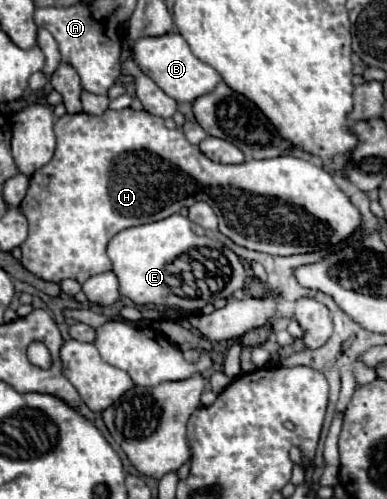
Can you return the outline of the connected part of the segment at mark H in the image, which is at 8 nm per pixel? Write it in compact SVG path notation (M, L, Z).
M131 107L129 109L121 109L121 111L111 111L107 109L101 117L97 115L87 115L87 113L77 113L77 115L63 115L57 119L55 123L55 135L57 135L57 149L55 149L55 155L53 159L41 169L37 171L33 177L31 177L31 185L29 185L29 191L21 203L21 209L25 211L27 219L29 219L29 237L27 241L21 245L21 251L23 251L23 257L21 257L21 263L25 269L29 269L33 275L45 279L45 281L53 281L53 283L61 283L63 279L75 279L79 283L85 283L85 279L97 275L97 273L105 273L105 271L111 271L111 261L107 257L107 243L111 237L115 237L119 231L127 229L127 227L135 227L135 225L141 225L141 223L151 223L151 221L157 221L157 219L165 219L173 213L179 213L181 207L191 207L193 203L197 201L207 201L215 215L219 217L219 231L223 235L227 235L231 241L235 241L237 245L241 247L247 247L247 249L253 249L253 251L261 251L261 253L269 253L269 255L297 255L297 253L313 253L313 251L321 251L329 245L339 245L343 243L347 237L351 237L355 231L361 229L363 225L363 219L361 219L361 213L357 211L357 207L349 201L349 197L341 191L337 179L321 165L315 165L311 161L303 161L299 157L293 157L293 155L281 155L281 157L275 157L275 159L263 159L263 161L245 161L245 163L239 163L239 165L223 165L223 163L215 163L211 159L207 159L199 147L191 145L183 131L175 129L167 129L163 119L157 117L157 115L151 115L147 111L133 111Z

